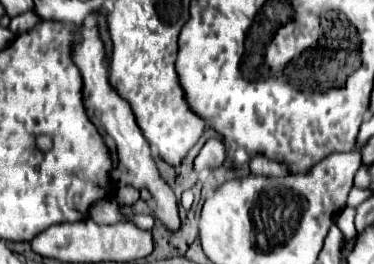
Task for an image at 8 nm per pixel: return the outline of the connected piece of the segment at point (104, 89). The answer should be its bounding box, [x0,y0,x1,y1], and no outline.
[74,27,182,233]

